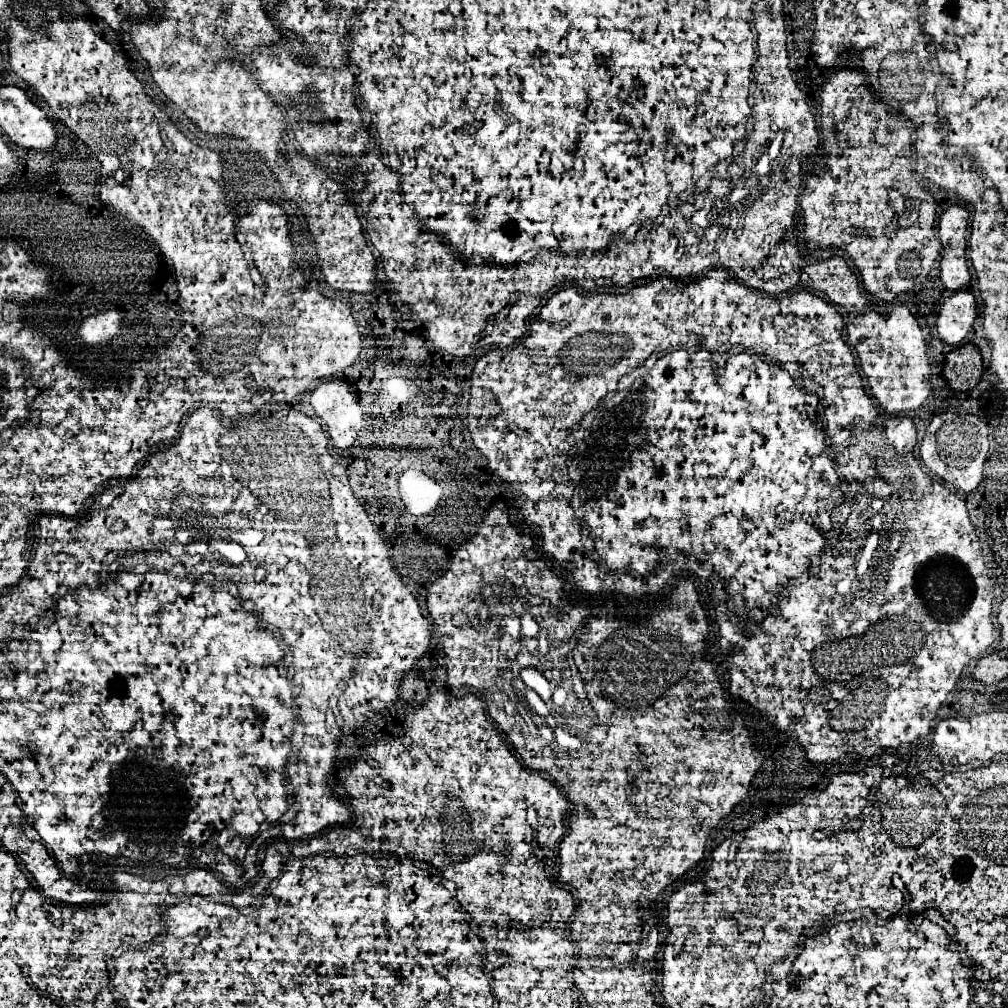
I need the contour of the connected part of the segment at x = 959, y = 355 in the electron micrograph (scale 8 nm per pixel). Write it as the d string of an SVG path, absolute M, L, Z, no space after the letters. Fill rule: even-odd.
M965 343L963 347L951 351L945 359L943 373L955 391L971 391L983 373L981 351L973 343Z

